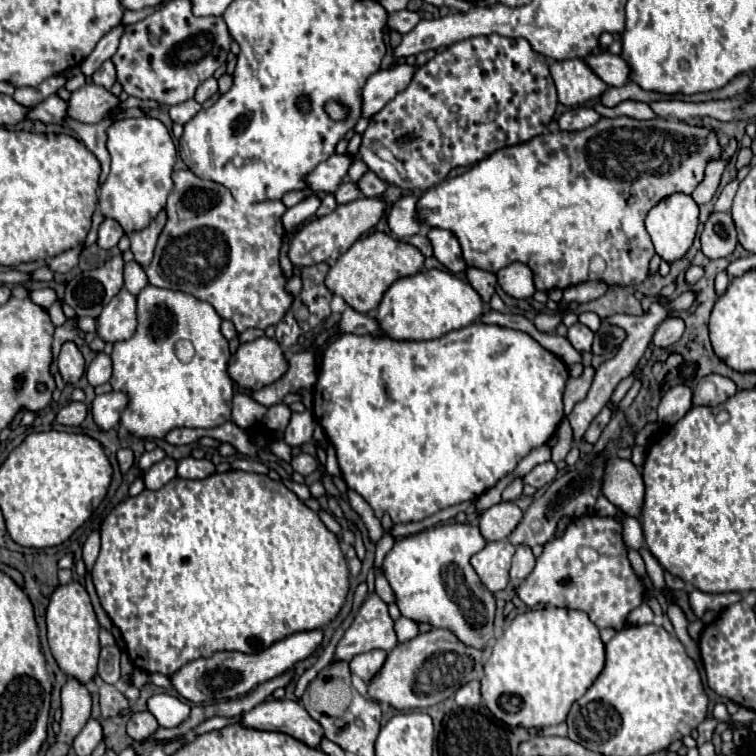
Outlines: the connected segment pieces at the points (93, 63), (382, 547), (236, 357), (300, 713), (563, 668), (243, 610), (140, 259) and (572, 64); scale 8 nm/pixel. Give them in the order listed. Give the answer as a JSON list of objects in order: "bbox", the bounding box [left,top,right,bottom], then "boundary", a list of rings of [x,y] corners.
[{"bbox":[81,26,123,78],"boundary":[[[115,26],[109,34],[105,34],[105,36],[97,42],[95,50],[93,50],[93,52],[83,60],[83,64],[81,64],[81,70],[83,70],[85,78],[89,78],[105,60],[109,60],[109,58],[113,56],[113,52],[117,50],[121,32],[123,32],[123,26]]]},{"bbox":[375,534,395,566],"boundary":[[[387,534],[387,536],[383,536],[379,542],[377,542],[377,554],[375,554],[375,566],[381,566],[383,564],[383,558],[385,558],[385,554],[391,550],[391,546],[393,546],[393,542],[395,542],[395,538],[391,536],[391,534]]]},{"bbox":[229,336,289,390],"boundary":[[[261,336],[241,344],[229,360],[229,376],[247,390],[259,390],[279,380],[289,368],[285,354],[273,338]]]},{"bbox":[239,700,323,748],"boundary":[[[265,700],[259,706],[255,706],[253,710],[243,712],[239,722],[241,722],[241,726],[253,728],[253,730],[267,730],[267,732],[273,730],[273,732],[289,734],[289,736],[305,742],[311,748],[319,748],[319,742],[323,738],[323,734],[319,732],[319,724],[307,714],[307,710],[301,704],[297,704],[293,700]]]},{"bbox":[481,608,605,728],"boundary":[[[541,608],[517,614],[491,648],[481,680],[487,708],[509,726],[545,728],[559,724],[575,700],[595,682],[605,666],[605,644],[585,612]]]},{"bbox":[91,470,349,676],"boundary":[[[239,470],[213,474],[205,480],[175,478],[159,490],[143,490],[139,496],[127,498],[121,504],[117,504],[101,524],[101,552],[91,574],[103,610],[107,612],[111,622],[121,630],[123,640],[127,642],[127,652],[133,666],[143,672],[161,672],[165,676],[175,674],[183,664],[191,660],[209,658],[221,650],[257,654],[291,634],[323,628],[325,624],[335,620],[349,592],[347,560],[339,548],[337,536],[331,530],[327,530],[317,512],[307,508],[291,490],[283,486],[283,482],[275,482],[263,474]]]},{"bbox":[129,210,165,268],"boundary":[[[165,210],[143,230],[137,230],[129,236],[131,240],[131,252],[133,252],[133,258],[135,262],[141,266],[141,268],[147,268],[151,258],[153,258],[153,250],[155,250],[155,244],[157,244],[157,238],[165,226]]]},{"bbox":[551,58,607,106],"boundary":[[[581,58],[551,62],[551,78],[557,86],[559,102],[565,106],[585,104],[607,90],[607,84]]]}]

